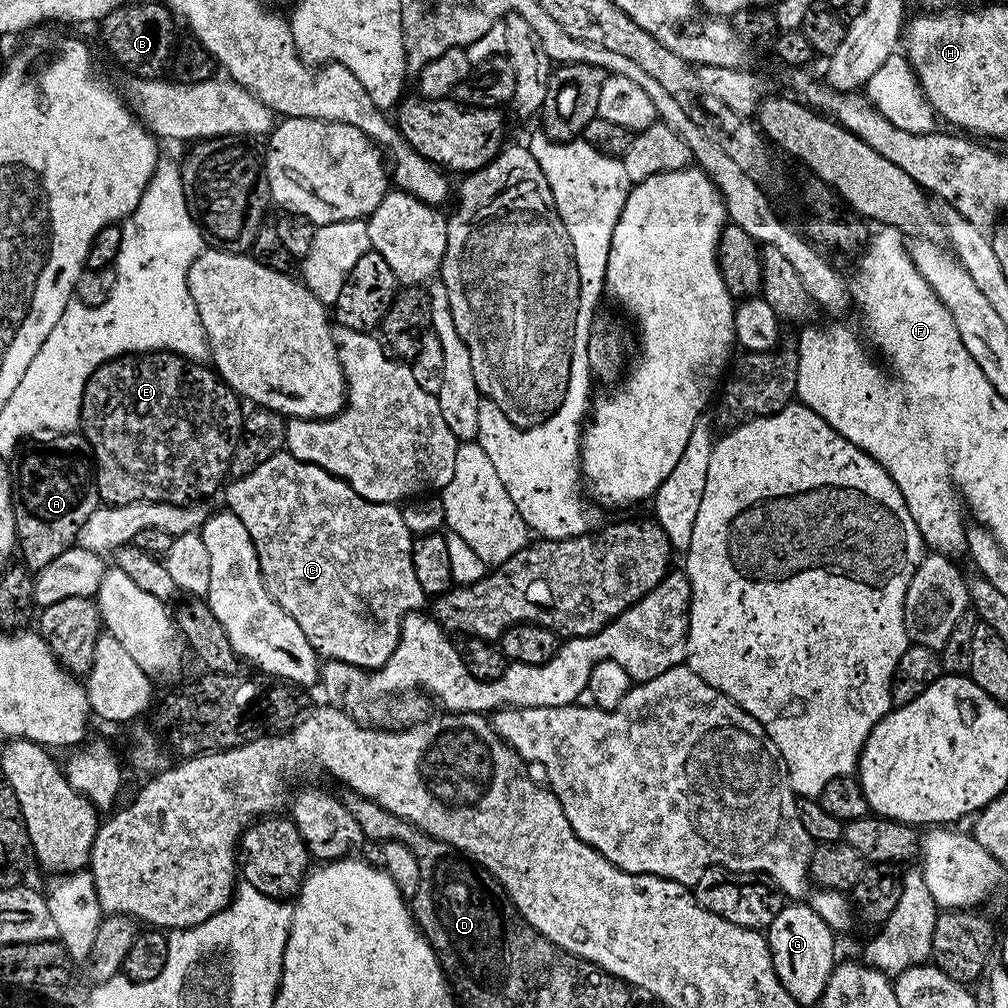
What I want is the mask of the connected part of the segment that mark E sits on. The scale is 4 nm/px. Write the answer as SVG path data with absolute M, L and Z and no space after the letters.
M150 351L147 354L137 355L133 360L136 361L133 362L132 368L112 368L116 366L96 368L92 371L91 378L86 382L86 390L82 394L79 431L86 437L92 448L92 459L96 466L96 485L101 501L105 505L136 502L187 505L193 502L207 501L209 499L207 496L214 495L216 491L217 495L221 491L228 476L228 463L232 457L232 446L240 439L240 431L244 425L245 413L240 412L241 401L211 367L178 356L175 352Z

